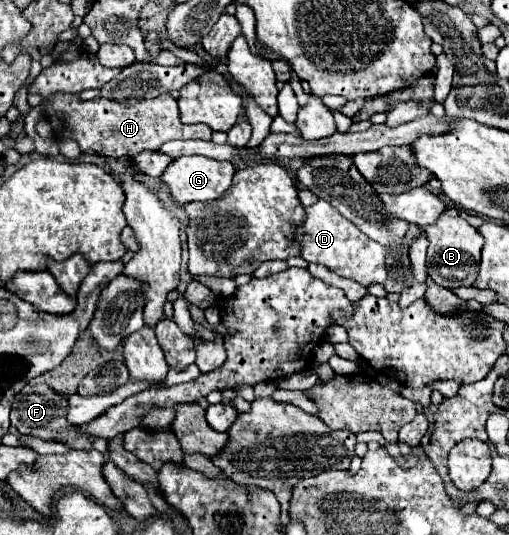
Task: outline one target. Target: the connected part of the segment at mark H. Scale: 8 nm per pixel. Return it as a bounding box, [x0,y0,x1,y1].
[46,93,212,159]

